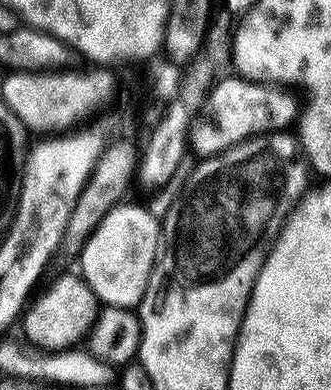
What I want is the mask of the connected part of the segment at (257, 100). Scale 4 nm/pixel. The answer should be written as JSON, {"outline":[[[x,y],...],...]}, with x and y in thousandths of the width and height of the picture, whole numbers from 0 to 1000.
{"outline":[[[677,195],[640,223],[613,274],[610,287],[580,308],[574,326],[574,374],[592,382],[604,400],[668,395],[698,374],[734,364],[740,354],[767,354],[776,344],[855,336],[876,313],[891,315],[900,303],[900,262],[867,241],[867,228],[834,215],[795,210],[755,210],[722,195]]]}

